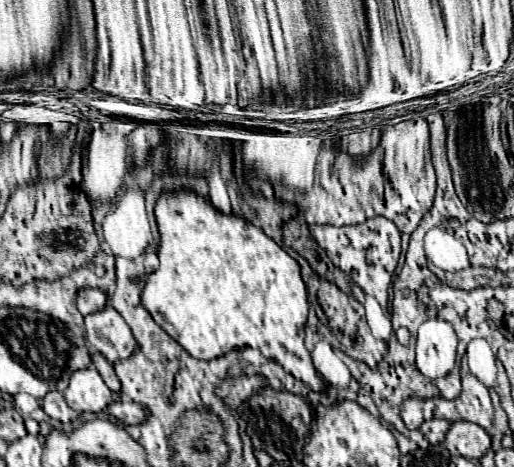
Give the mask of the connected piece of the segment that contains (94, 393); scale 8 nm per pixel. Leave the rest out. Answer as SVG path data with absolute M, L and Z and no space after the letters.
M94 365L72 375L64 397L78 413L100 413L112 403L112 391L106 387Z

